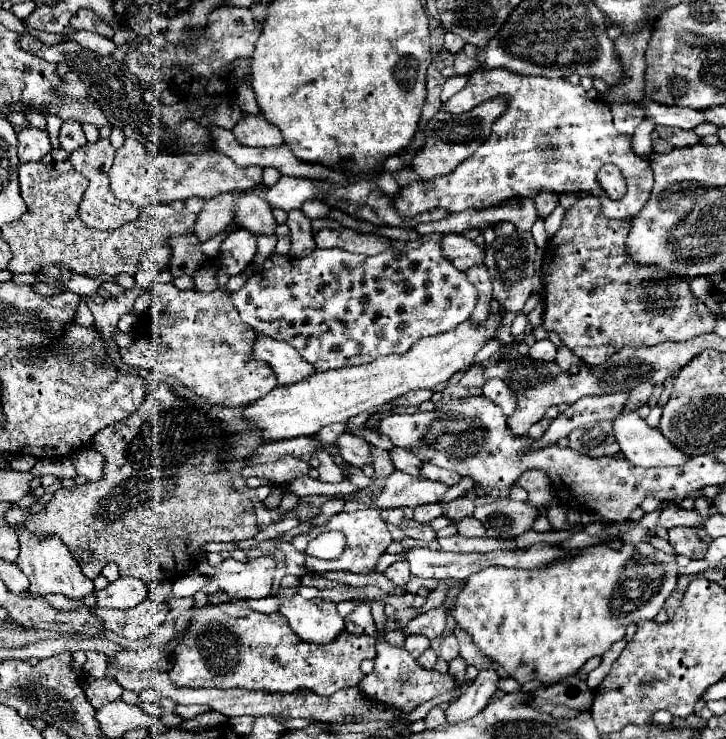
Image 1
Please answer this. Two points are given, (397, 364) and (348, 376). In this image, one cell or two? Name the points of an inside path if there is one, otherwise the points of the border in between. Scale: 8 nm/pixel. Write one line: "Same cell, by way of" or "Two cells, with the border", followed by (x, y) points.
Same cell, by way of (373, 371)

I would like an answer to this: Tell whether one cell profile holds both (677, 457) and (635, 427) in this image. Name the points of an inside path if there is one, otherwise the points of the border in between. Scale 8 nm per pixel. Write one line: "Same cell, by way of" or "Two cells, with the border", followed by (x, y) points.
Same cell, by way of (657, 448)

